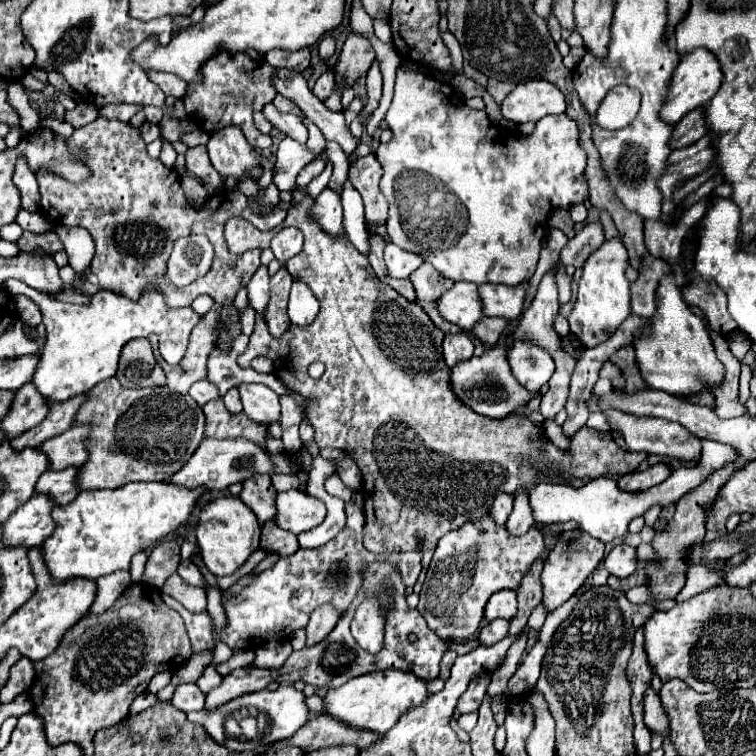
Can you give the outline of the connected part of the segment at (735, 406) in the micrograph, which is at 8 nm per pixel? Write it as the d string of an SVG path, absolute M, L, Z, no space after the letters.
M712 332L712 340L714 340L714 348L716 348L716 354L718 354L718 360L726 366L726 378L724 378L722 386L718 388L718 392L714 392L714 398L716 398L714 412L720 418L744 416L748 412L748 408L738 400L740 362L732 356L732 352L728 348L728 340L724 336Z

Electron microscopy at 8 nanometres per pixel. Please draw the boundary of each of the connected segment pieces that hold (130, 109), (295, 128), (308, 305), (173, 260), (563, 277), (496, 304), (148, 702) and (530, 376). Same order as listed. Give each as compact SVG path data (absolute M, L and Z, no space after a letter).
M122 104L122 106L104 106L100 110L102 116L108 116L108 118L118 118L122 122L128 122L138 110L142 110L142 106L132 106L132 104Z
M266 104L262 114L274 128L284 132L286 136L290 136L290 138L298 140L298 142L306 142L308 140L308 130L306 130L304 122L298 116L282 114L282 112L276 110L274 104Z
M294 280L290 290L290 304L288 304L290 322L294 326L308 326L318 316L318 310L320 310L320 304L312 294L312 290L304 282Z
M186 236L174 244L168 260L168 278L176 286L188 286L210 272L214 248L206 236Z
M564 268L558 270L558 290L560 290L560 304L566 304L570 300L570 276L564 272Z
M480 284L480 302L484 304L484 316L488 318L506 318L512 320L522 312L524 296L526 296L528 284L514 286L502 286L502 284Z
M144 692L144 694L136 696L136 700L132 702L130 714L138 714L138 712L142 712L142 710L150 708L150 706L152 706L152 704L156 704L156 702L158 702L158 700L156 700L156 696L154 696L154 694L150 694L150 692Z
M512 340L508 362L516 380L530 392L538 392L556 370L552 356L528 340Z

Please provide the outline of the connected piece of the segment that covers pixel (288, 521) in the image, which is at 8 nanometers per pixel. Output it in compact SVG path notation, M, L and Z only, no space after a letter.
M286 490L276 496L274 522L278 528L284 528L292 534L312 530L314 526L322 524L324 516L326 516L324 502L306 492Z

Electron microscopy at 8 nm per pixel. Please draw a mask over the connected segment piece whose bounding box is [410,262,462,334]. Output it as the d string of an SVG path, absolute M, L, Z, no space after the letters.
M424 262L416 272L412 272L410 276L414 288L416 288L416 294L418 294L418 302L420 306L426 310L426 314L432 318L432 322L444 330L446 334L460 334L462 330L456 326L456 324L450 324L446 322L438 310L436 310L436 300L448 290L452 288L452 280L440 276L440 272L436 272L436 268L432 268L432 264Z

